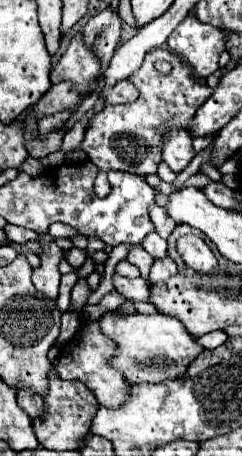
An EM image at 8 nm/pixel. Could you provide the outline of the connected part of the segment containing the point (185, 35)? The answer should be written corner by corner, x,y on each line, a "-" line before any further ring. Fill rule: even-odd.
186,16
166,44
194,68
196,76
206,78
218,70
218,58
226,50
224,42
224,32
220,28

